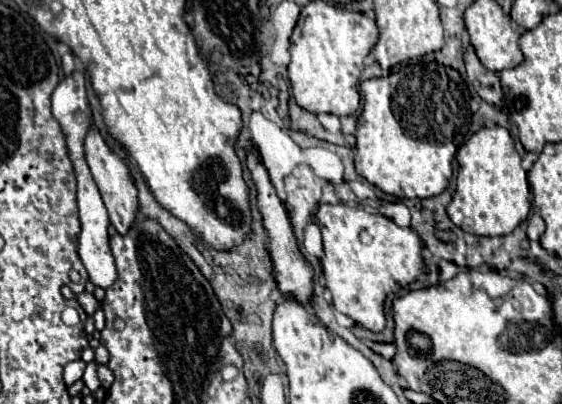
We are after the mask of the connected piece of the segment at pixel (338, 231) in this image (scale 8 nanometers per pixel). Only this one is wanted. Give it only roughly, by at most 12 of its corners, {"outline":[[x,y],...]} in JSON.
{"outline":[[321,203],[337,311],[383,331],[421,273],[421,239],[381,213]]}

